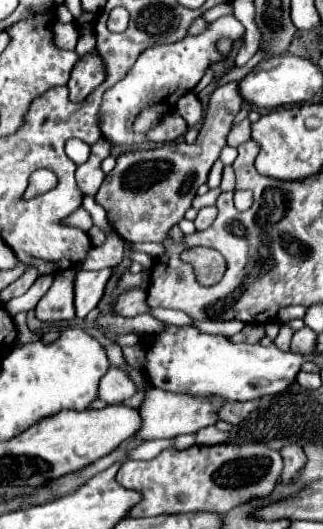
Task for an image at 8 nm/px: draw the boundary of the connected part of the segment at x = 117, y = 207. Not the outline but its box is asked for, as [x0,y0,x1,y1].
[94,83,242,243]

